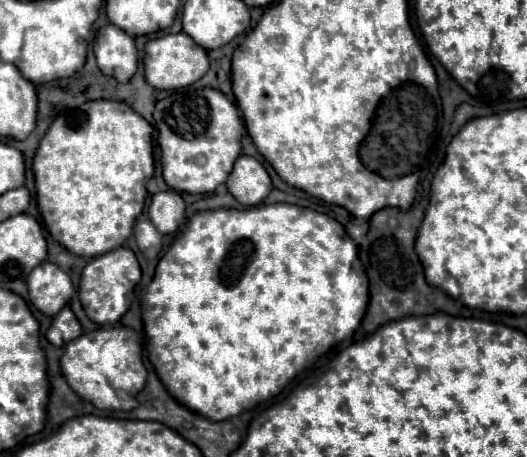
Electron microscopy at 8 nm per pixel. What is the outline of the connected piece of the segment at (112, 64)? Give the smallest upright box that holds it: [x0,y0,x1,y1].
[93,24,137,82]

